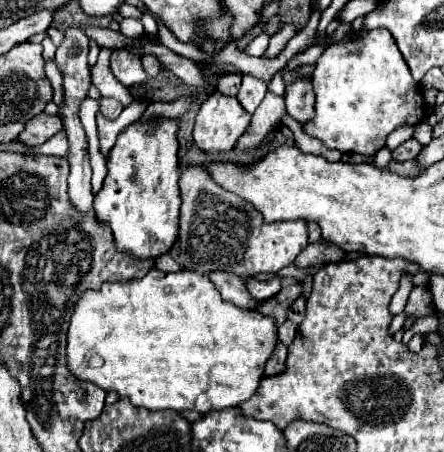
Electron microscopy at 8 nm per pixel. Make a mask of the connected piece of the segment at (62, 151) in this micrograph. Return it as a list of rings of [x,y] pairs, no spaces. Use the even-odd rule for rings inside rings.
[[[65,131],[53,135],[49,141],[45,141],[39,147],[33,147],[31,153],[41,153],[41,155],[57,155],[57,157],[67,157],[67,147],[69,143],[65,141]]]

